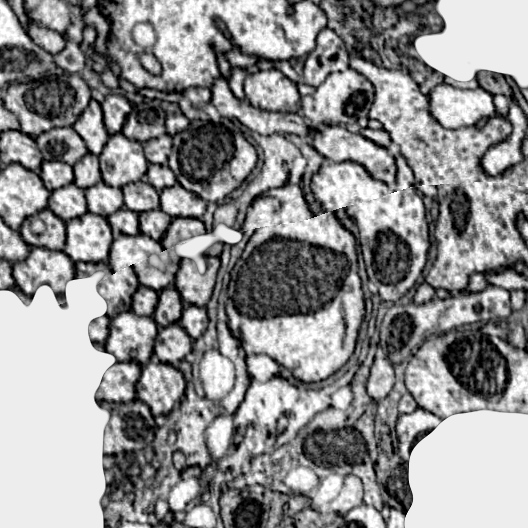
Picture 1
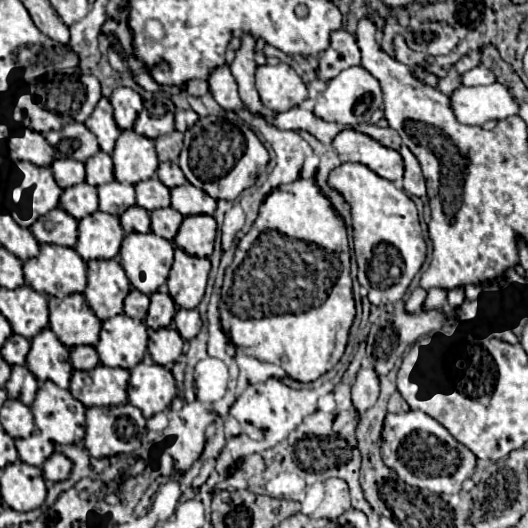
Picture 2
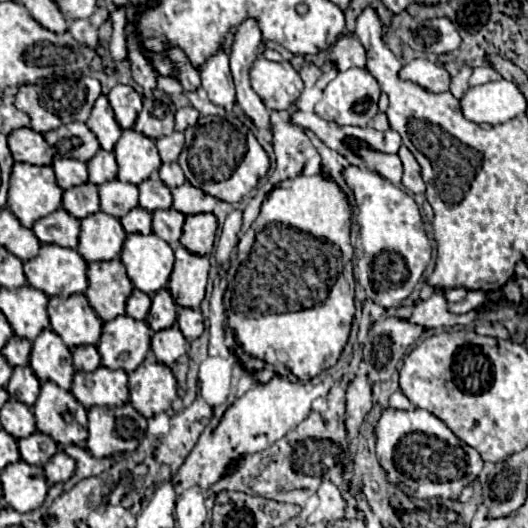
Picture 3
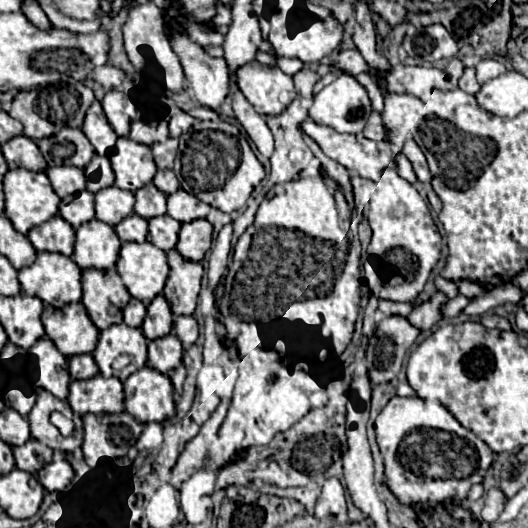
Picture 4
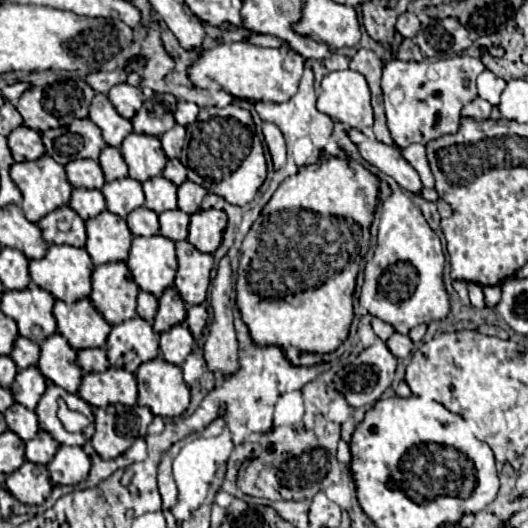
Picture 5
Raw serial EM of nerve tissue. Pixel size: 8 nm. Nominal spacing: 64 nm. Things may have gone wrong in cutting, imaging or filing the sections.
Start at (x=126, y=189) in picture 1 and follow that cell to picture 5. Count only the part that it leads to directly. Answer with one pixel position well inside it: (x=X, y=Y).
(x=161, y=195)

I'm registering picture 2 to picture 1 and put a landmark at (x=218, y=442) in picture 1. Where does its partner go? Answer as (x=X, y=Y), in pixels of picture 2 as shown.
(x=208, y=444)

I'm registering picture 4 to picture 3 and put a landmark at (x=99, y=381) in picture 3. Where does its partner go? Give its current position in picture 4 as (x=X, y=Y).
(x=93, y=388)

